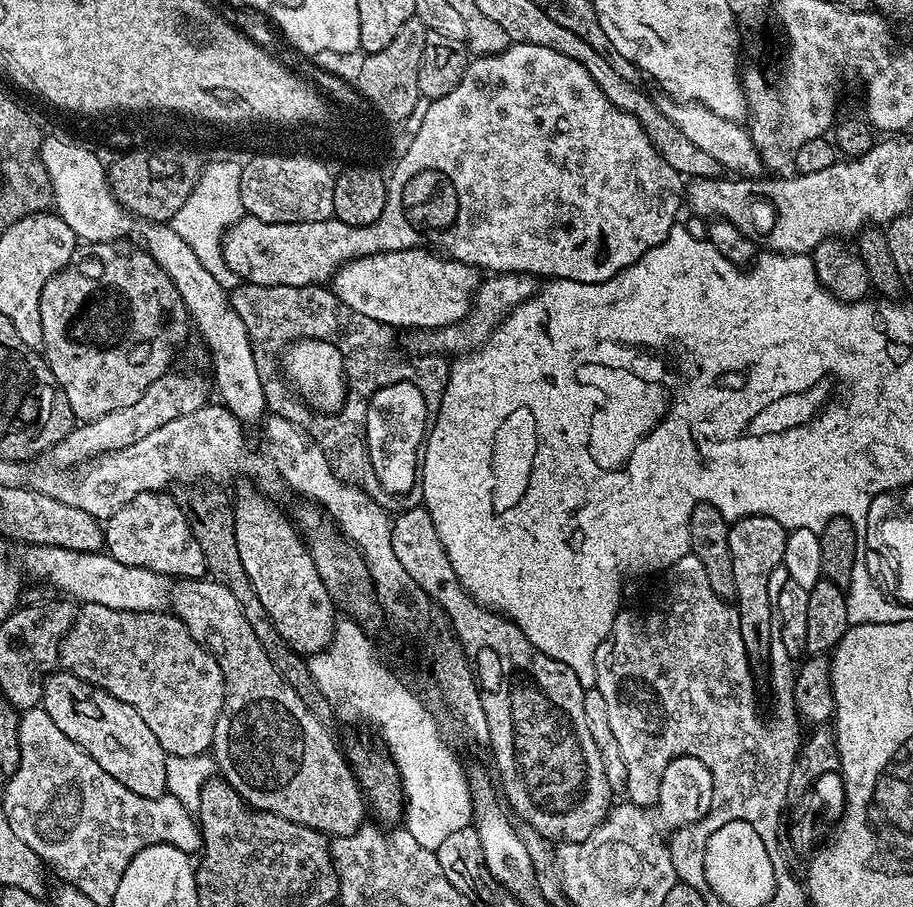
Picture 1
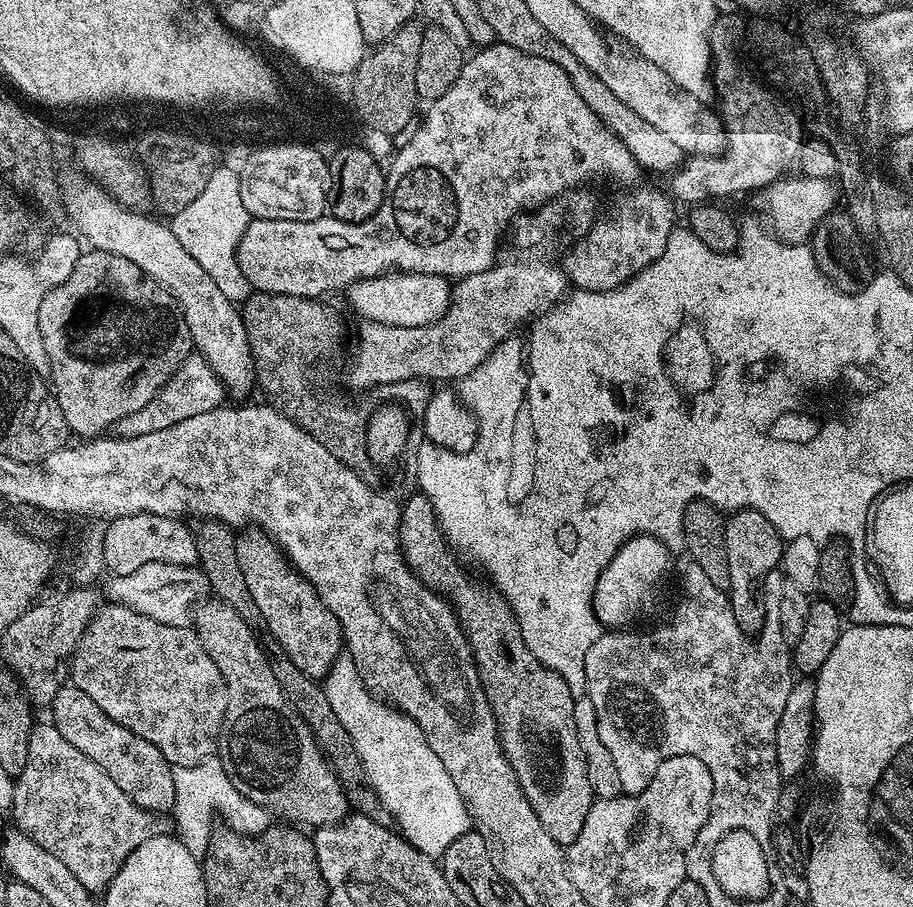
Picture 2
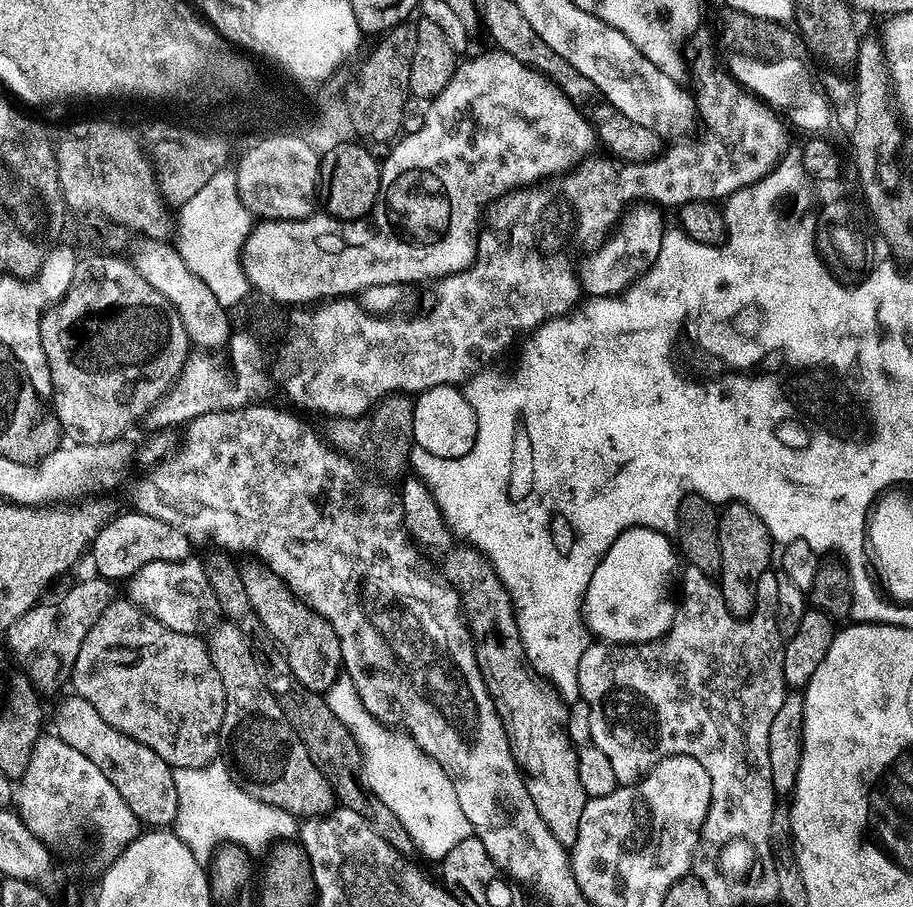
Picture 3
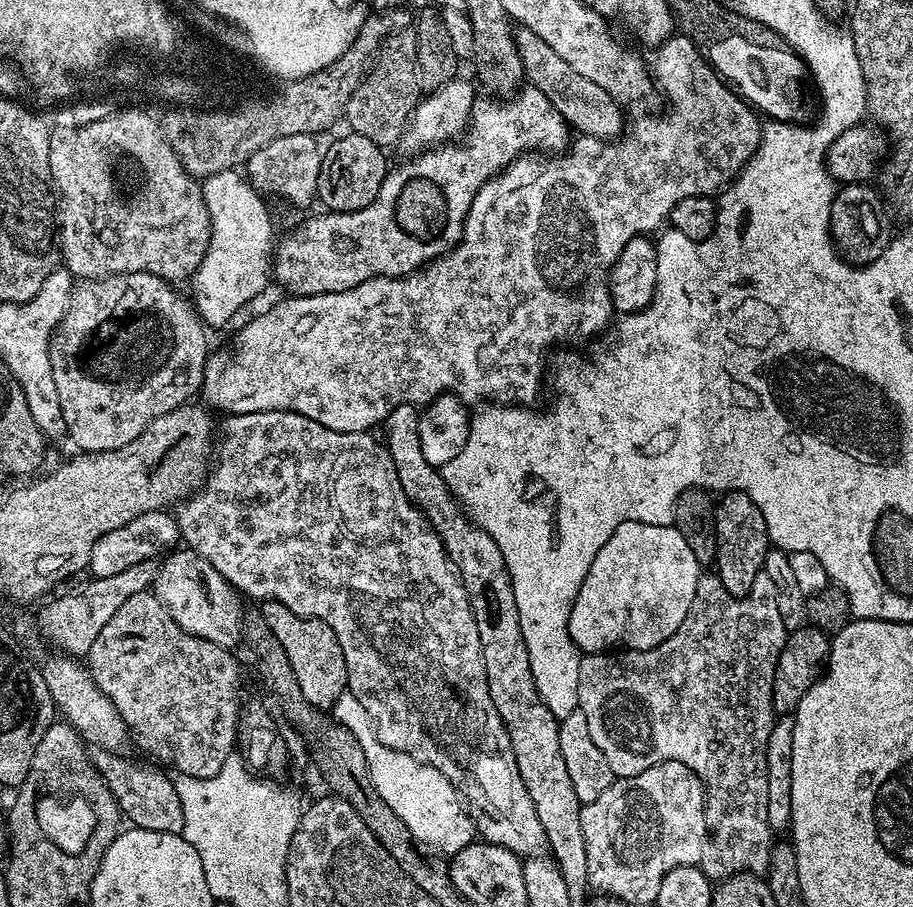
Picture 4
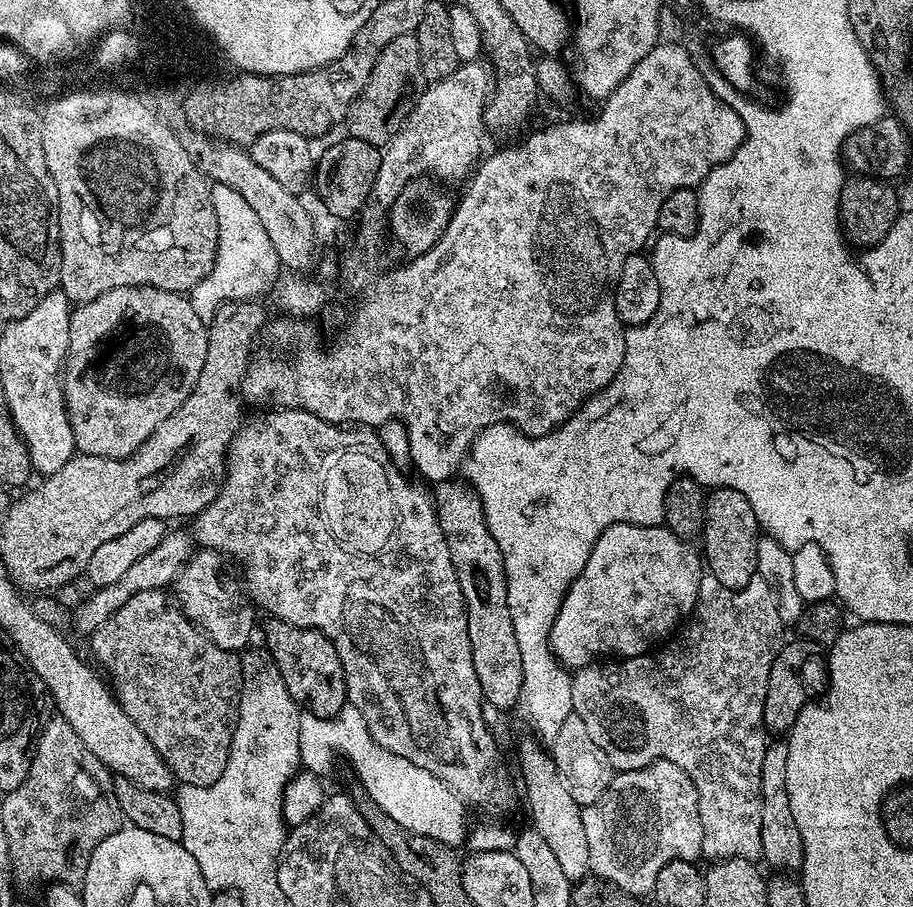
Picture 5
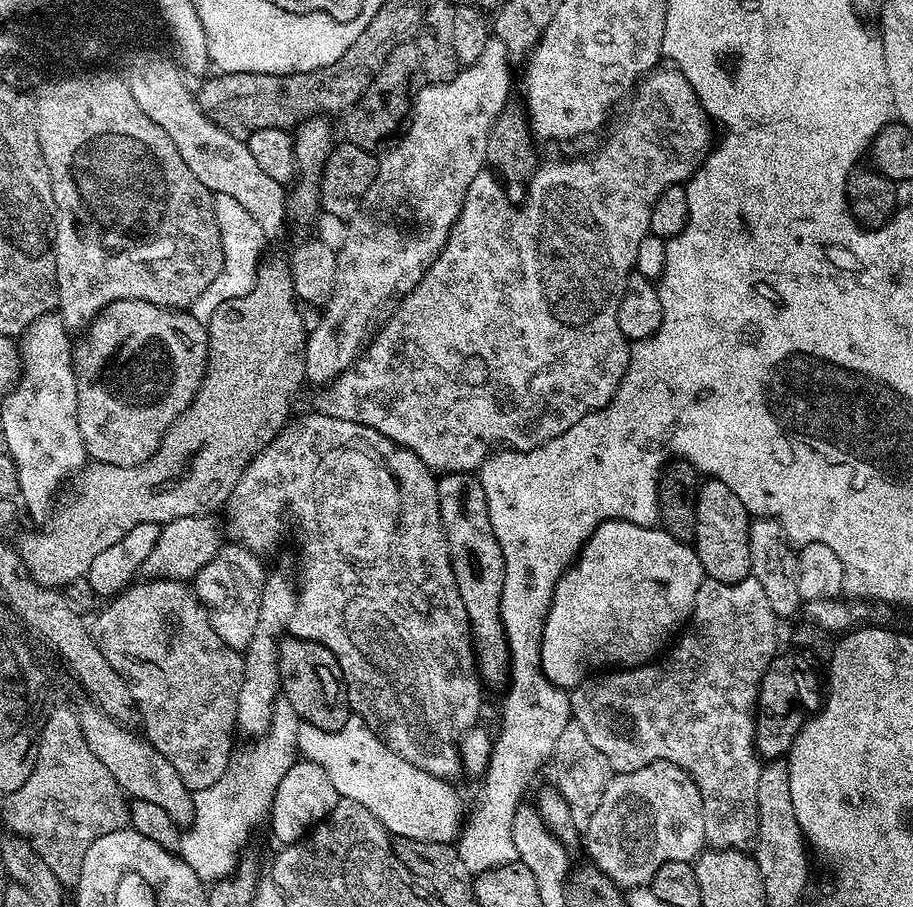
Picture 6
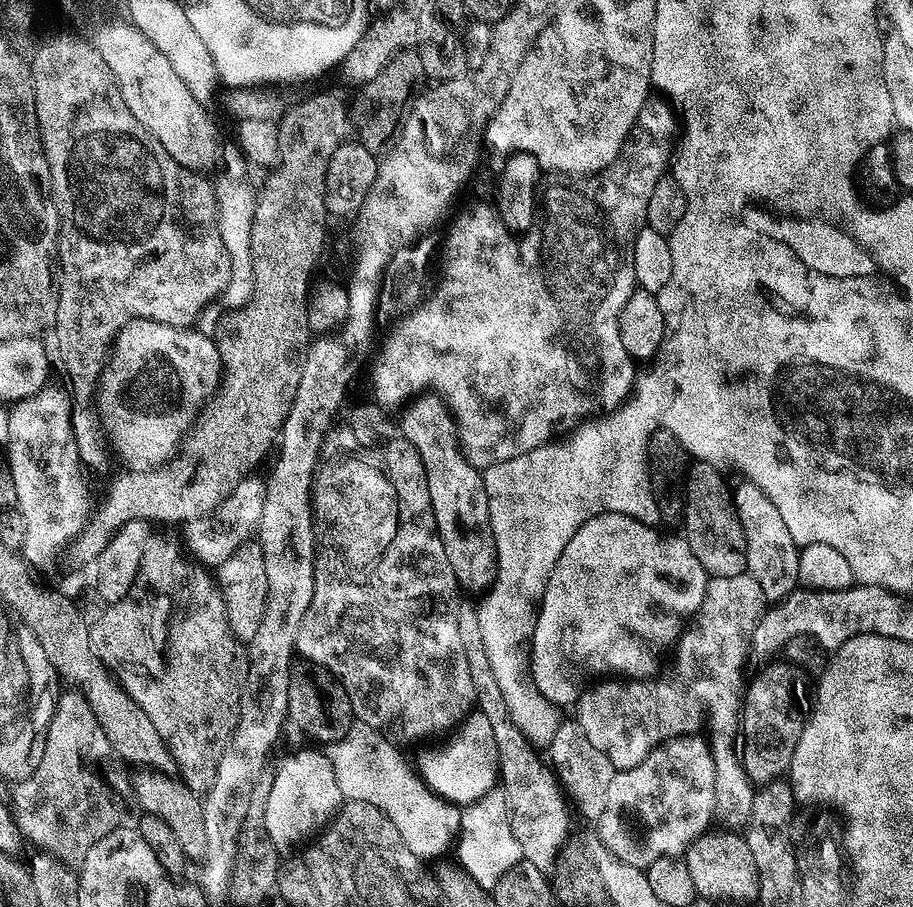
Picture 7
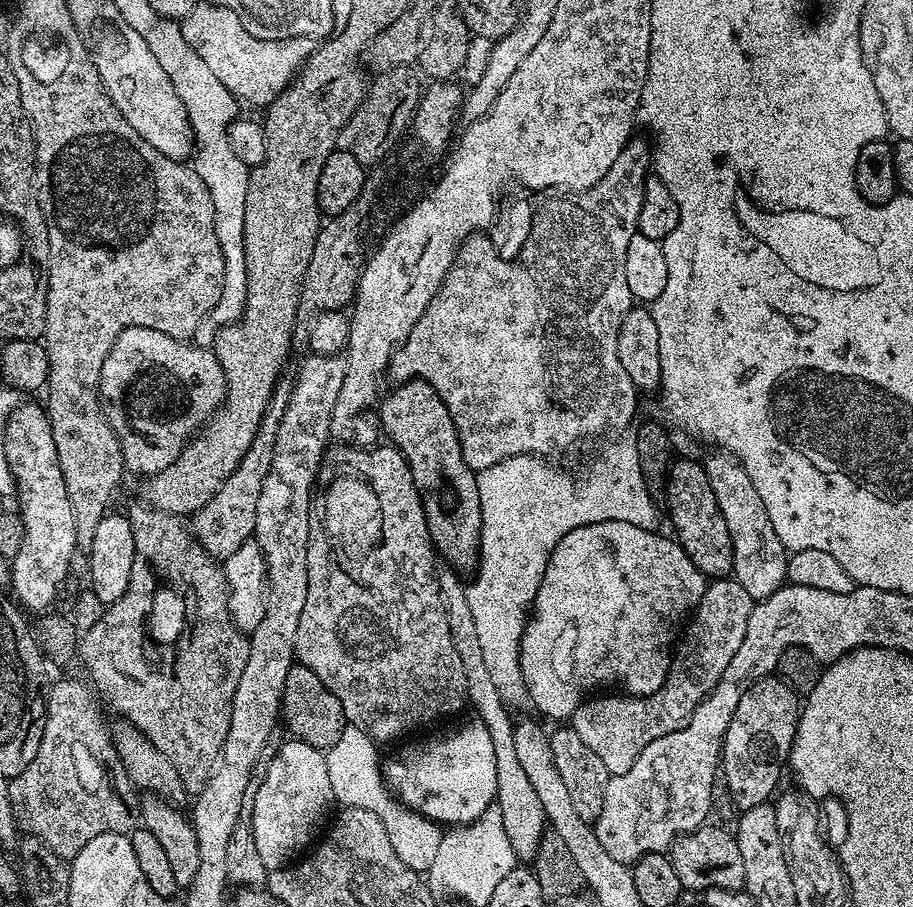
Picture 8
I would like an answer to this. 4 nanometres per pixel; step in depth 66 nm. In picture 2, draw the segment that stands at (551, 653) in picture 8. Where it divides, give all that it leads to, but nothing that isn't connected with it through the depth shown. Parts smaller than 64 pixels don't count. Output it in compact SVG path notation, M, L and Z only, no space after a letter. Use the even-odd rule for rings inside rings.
M634 536L617 550L598 578L592 599L592 608L605 629L631 629L628 627L651 606L652 595L668 568L668 556L668 547L652 536Z

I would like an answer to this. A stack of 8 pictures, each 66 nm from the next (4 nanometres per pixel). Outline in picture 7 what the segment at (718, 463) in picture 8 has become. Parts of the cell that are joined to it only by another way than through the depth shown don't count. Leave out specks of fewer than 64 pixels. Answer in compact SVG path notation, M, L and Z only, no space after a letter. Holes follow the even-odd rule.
M743 481L733 491L733 504L739 515L742 525L743 537L746 538L745 571L762 588L765 601L776 603L784 600L790 593L799 587L798 558L800 557L799 545L794 543L790 530L782 519L782 514L756 486L748 481Z

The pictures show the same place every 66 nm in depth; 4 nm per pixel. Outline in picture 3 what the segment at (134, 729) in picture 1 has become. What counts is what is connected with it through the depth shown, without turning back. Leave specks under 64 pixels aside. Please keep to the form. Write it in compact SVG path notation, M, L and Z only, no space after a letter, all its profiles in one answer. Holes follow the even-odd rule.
M69 695L69 700L64 700L60 704L60 709L56 712L55 735L65 740L78 754L86 754L106 778L122 794L122 802L134 810L134 814L139 818L141 825L147 826L152 830L164 830L169 826L175 825L176 815L178 814L178 790L174 790L174 778L172 777L172 768L150 746L140 744L134 738L114 730L80 696Z

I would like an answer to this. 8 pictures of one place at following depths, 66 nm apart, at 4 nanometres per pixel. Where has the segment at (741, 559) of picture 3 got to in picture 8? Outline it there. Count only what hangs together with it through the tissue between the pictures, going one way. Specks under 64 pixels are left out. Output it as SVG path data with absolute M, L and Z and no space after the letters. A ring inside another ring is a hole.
M673 459L672 467L666 475L666 497L668 512L672 515L672 528L675 539L684 547L684 552L698 566L698 570L708 578L728 578L733 575L735 550L732 547L732 534L726 518L716 501L703 463L692 460Z

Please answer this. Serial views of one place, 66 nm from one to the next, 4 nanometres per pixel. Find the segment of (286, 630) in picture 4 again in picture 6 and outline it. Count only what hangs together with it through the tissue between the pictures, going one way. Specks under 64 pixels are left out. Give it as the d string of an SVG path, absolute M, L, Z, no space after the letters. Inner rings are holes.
M288 634L280 641L280 653L278 654L278 666L282 681L282 696L294 706L294 714L305 724L316 726L320 732L337 732L346 726L350 715L348 702L348 690L344 686L344 675L338 666L338 660L330 650L313 640L303 640L297 636Z

